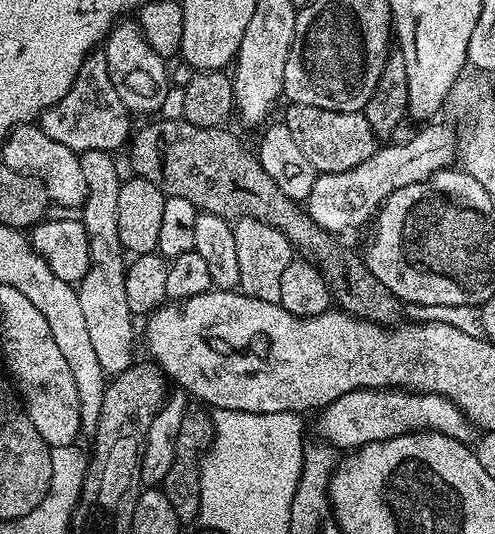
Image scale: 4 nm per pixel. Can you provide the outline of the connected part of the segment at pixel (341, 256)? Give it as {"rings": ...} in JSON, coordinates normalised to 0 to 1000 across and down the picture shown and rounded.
{"rings":[[[370,223],[311,225],[319,227],[291,236],[281,249],[277,243],[261,266],[259,281],[263,279],[263,309],[271,315],[269,330],[299,335],[299,343],[315,343],[315,350],[323,350],[323,358],[337,369],[380,373],[380,380],[394,384],[406,397],[434,399],[455,406],[467,418],[479,414],[483,406],[515,406],[537,414],[549,425],[564,429],[582,446],[586,457],[598,463],[600,472],[648,507],[659,528],[667,532],[669,558],[691,584],[707,586],[713,594],[731,594],[737,601],[756,601],[764,609],[794,610],[810,596],[804,592],[816,579],[814,566],[806,564],[800,552],[792,552],[792,545],[784,545],[784,537],[768,530],[768,522],[760,522],[752,507],[743,507],[737,487],[725,476],[721,481],[719,476],[705,474],[681,451],[685,446],[673,434],[642,423],[604,378],[574,365],[574,358],[566,358],[566,350],[558,350],[558,343],[541,335],[541,320],[533,320],[519,292],[507,281],[505,287],[497,281],[495,268],[477,251],[463,249],[457,238],[434,242],[396,238]]]}

